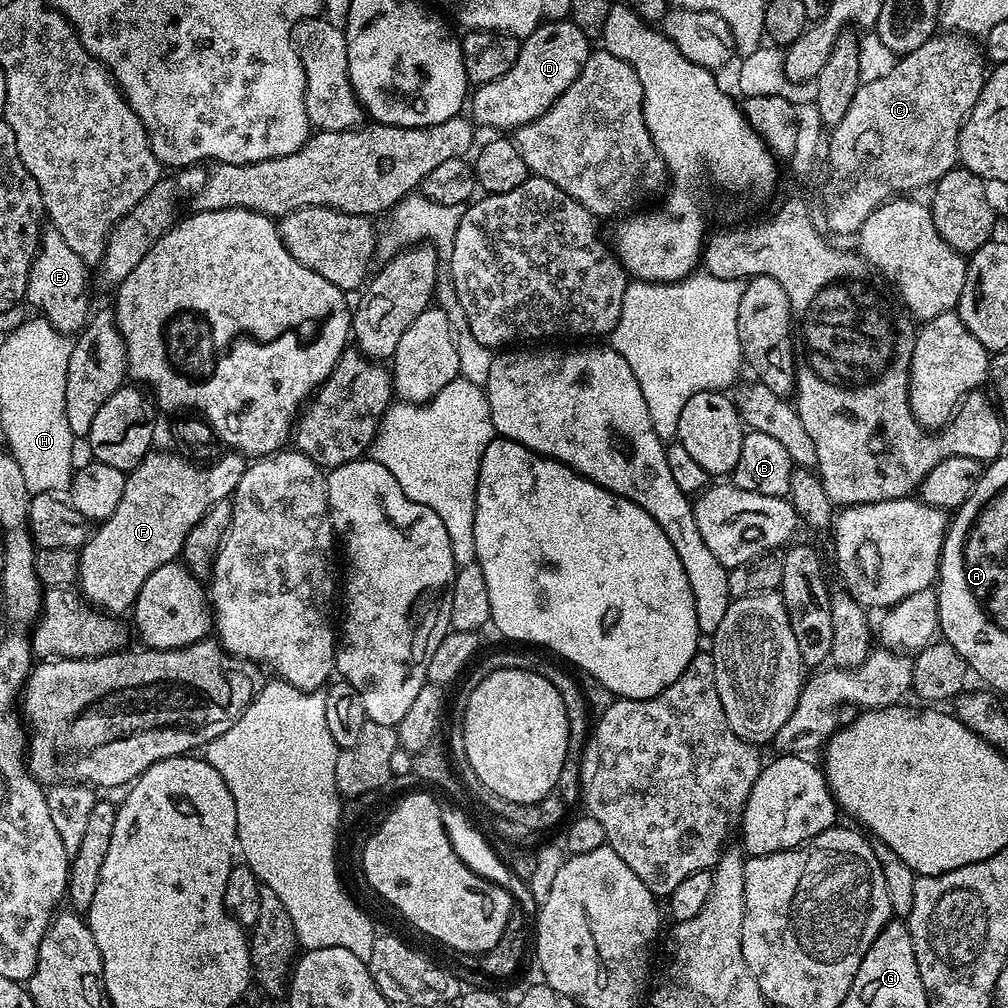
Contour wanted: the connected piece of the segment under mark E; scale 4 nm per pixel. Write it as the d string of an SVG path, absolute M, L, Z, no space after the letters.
M51 226L45 227L40 234L40 246L36 249L36 257L28 275L27 303L37 308L43 319L49 320L59 332L65 334L79 333L88 323L88 300L84 295L88 292L89 265L84 263L58 230Z

